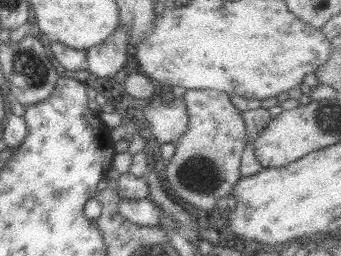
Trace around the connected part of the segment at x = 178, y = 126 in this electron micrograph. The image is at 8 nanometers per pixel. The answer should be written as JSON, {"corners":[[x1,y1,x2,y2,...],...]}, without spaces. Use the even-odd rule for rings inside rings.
{"corners":[[182,97,169,102,151,100,144,108,144,116,150,124,152,136,161,144,173,143,180,135,186,134,190,121]]}

